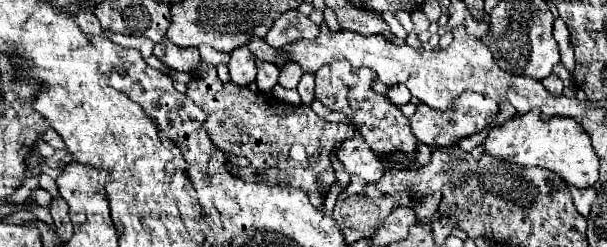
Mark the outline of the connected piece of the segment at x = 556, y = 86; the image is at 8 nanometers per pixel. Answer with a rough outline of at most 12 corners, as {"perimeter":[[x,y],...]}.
{"perimeter":[[551,73],[541,81],[549,93],[557,97],[563,93],[561,79]]}

